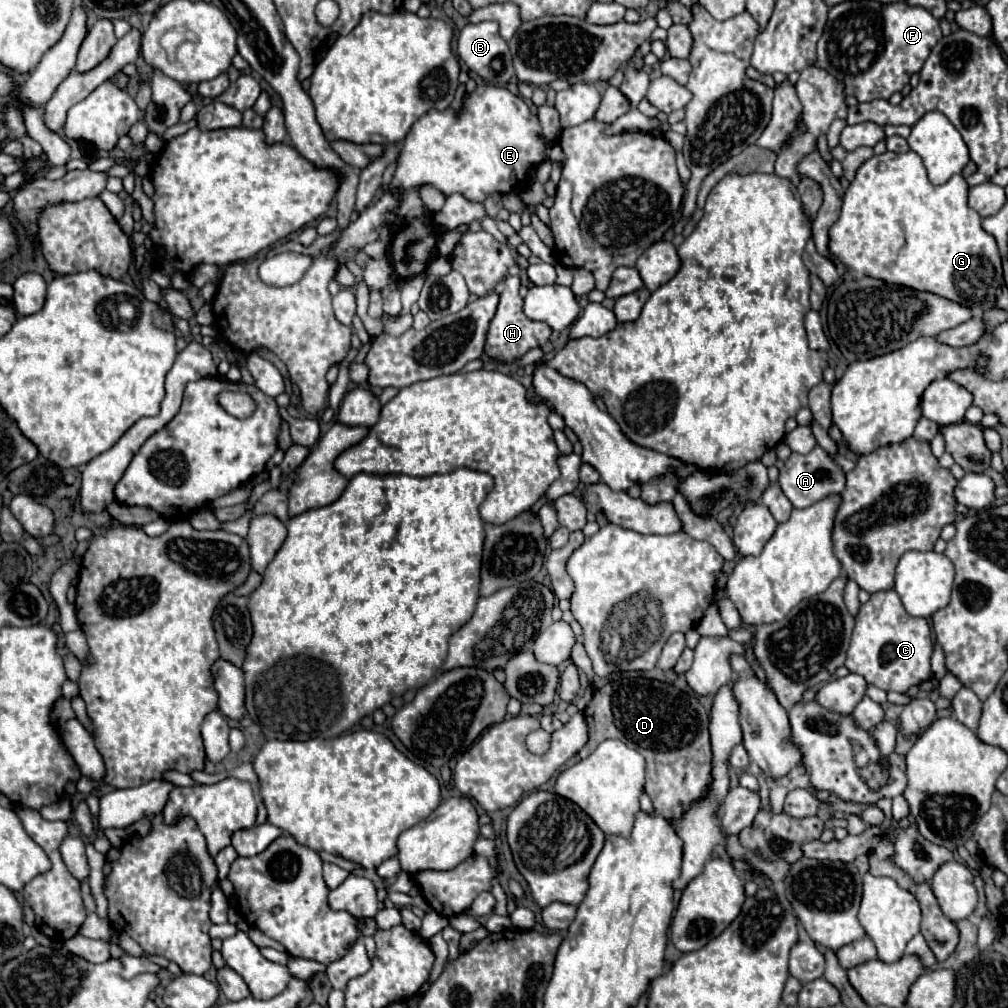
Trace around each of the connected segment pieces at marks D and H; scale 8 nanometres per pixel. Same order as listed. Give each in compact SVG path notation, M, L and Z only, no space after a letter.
M620 677L616 681L608 681L604 687L594 691L592 703L588 705L588 729L590 739L586 747L578 753L582 759L588 757L598 743L606 739L620 739L628 747L636 749L646 757L646 793L654 803L654 809L666 819L678 819L686 811L686 807L700 799L706 793L706 785L710 783L710 767L712 767L712 753L710 753L710 735L708 735L708 713L702 703L680 691L678 687L646 677Z
M510 275L504 281L504 293L500 295L500 303L498 303L498 311L490 323L490 331L488 331L488 339L486 339L486 355L498 359L498 361L516 361L520 359L528 349L540 347L548 341L552 329L546 323L540 321L532 321L524 315L522 311L522 297L518 295L520 289L520 277Z

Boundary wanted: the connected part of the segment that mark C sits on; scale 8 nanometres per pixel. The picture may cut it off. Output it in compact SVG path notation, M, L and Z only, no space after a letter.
M892 589L872 593L870 599L860 605L846 659L846 669L850 673L862 675L870 685L876 685L884 691L904 693L908 687L920 685L932 677L930 655L932 631L928 621L908 615Z

